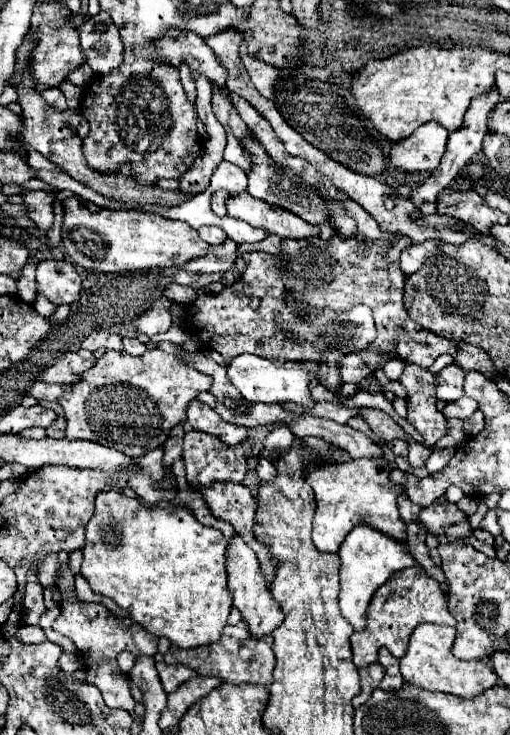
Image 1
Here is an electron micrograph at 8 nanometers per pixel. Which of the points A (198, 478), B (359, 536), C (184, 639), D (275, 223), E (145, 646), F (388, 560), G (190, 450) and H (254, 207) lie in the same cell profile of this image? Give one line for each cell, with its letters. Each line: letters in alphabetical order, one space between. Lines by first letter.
A G
B F
C
D H
E

